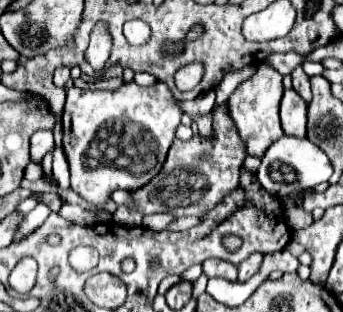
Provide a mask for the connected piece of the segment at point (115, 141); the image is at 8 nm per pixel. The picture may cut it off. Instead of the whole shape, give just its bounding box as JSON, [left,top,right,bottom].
[62,80,182,206]

